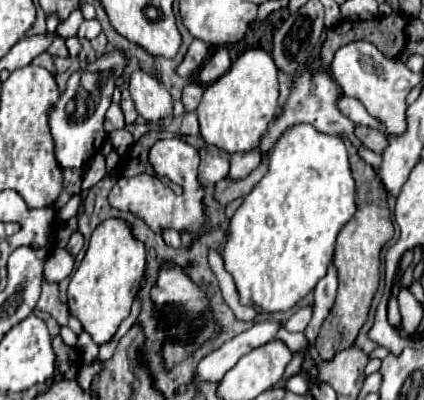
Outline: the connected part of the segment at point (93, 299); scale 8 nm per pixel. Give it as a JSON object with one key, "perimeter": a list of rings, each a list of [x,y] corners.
{"perimeter":[[[123,218],[103,220],[93,230],[85,258],[73,274],[67,290],[69,312],[81,320],[83,330],[89,332],[97,344],[109,342],[123,318],[129,316],[129,308],[137,296],[143,274],[145,244],[133,236],[131,224]]]}

